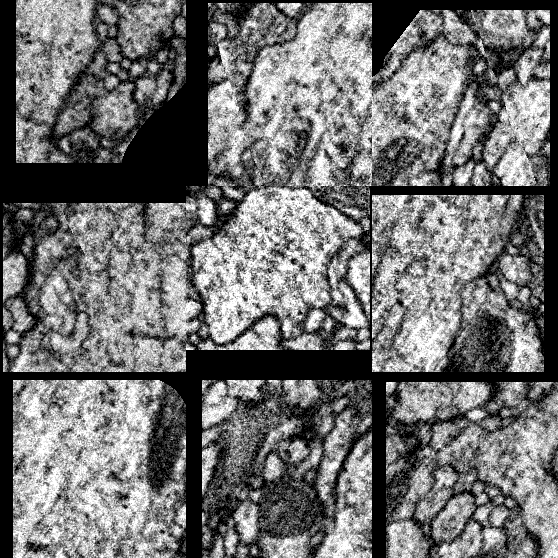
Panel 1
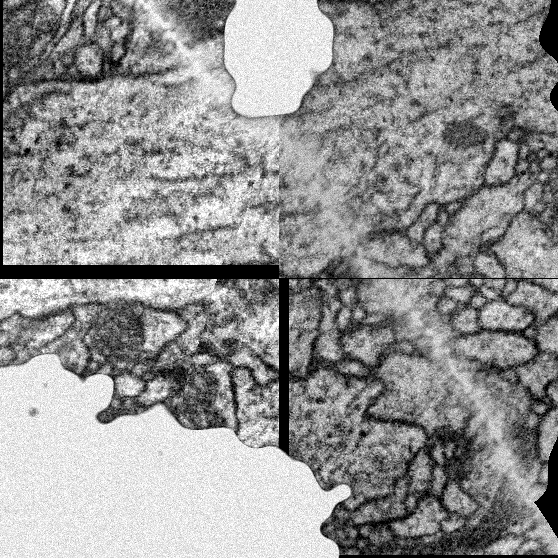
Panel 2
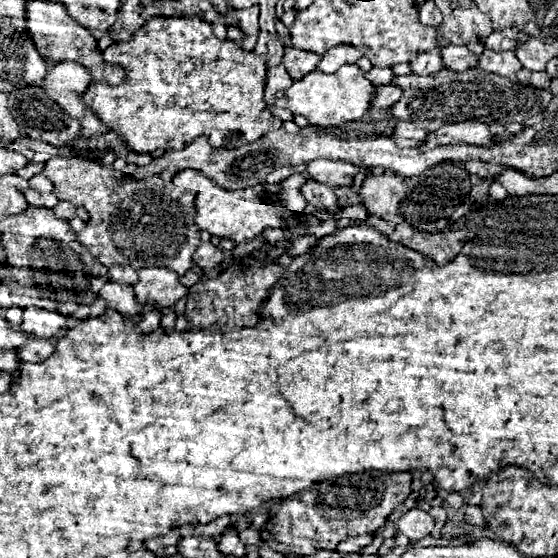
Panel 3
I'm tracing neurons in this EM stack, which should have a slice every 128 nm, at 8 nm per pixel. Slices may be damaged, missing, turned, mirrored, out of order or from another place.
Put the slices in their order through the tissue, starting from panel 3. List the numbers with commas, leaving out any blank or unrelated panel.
3, 1, 2

